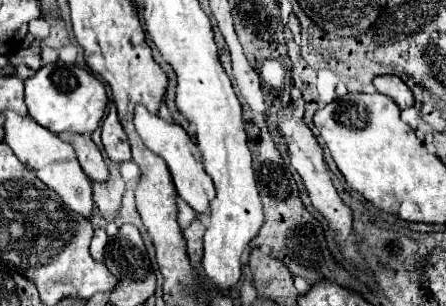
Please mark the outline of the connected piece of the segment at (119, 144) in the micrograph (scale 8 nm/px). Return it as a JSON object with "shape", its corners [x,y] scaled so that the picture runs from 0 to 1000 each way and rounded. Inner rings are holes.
{"shape":[[[258,350],[244,356],[244,376],[240,376],[240,389],[231,395],[226,461],[231,461],[231,480],[235,480],[240,513],[244,513],[253,533],[294,526],[294,480],[289,480],[289,461],[285,461],[280,428],[276,428],[276,415],[271,415],[271,402],[267,402],[267,382],[262,382]]]}

